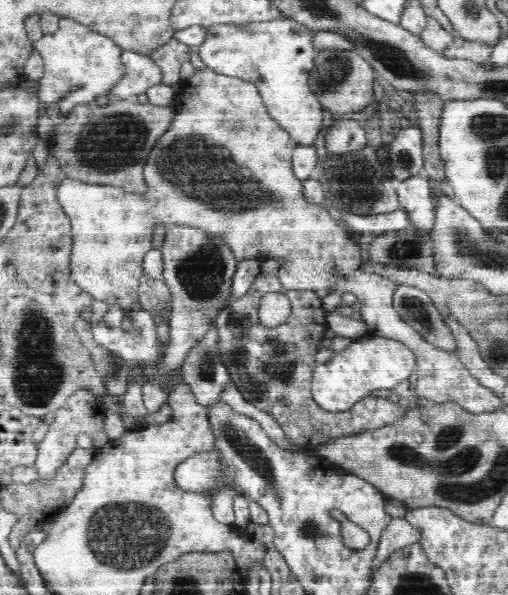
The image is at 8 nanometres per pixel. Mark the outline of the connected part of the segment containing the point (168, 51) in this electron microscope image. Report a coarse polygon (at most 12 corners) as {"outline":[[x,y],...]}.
{"outline":[[172,38],[150,58],[162,67],[163,83],[179,80],[198,47]]}

